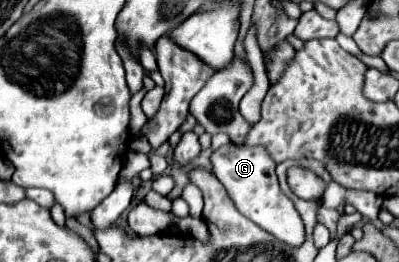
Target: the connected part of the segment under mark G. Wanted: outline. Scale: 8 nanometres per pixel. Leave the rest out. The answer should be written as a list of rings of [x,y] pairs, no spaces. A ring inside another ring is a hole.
[[[231,142],[213,150],[211,154],[213,174],[225,186],[235,206],[239,206],[239,212],[251,218],[257,226],[261,226],[269,234],[275,234],[275,238],[279,238],[281,242],[287,242],[289,246],[299,246],[305,240],[303,220],[299,218],[293,202],[281,192],[275,166],[277,164],[263,146],[247,146],[247,144],[239,146]]]

